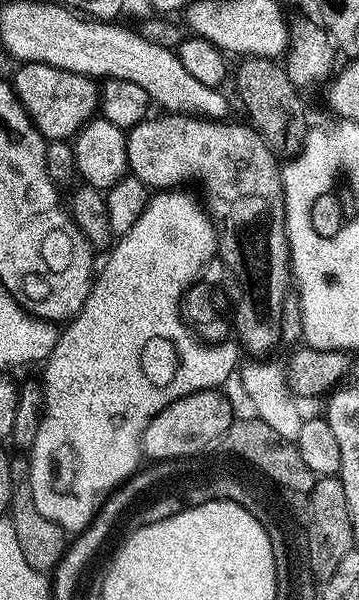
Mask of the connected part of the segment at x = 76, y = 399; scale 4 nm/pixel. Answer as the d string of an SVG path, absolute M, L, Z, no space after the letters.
M171 187L155 192L147 200L140 219L132 223L132 231L121 234L109 250L110 258L103 269L101 266L97 270L84 307L59 332L56 347L44 362L46 412L34 444L28 449L30 486L40 515L70 535L82 533L108 494L135 475L144 427L176 399L196 391L218 389L240 365L238 353L229 343L205 344L191 330L190 334L182 322L184 315L177 307L180 291L188 279L198 276L203 260L215 256L218 231L203 202L201 205L192 194L180 190Z

